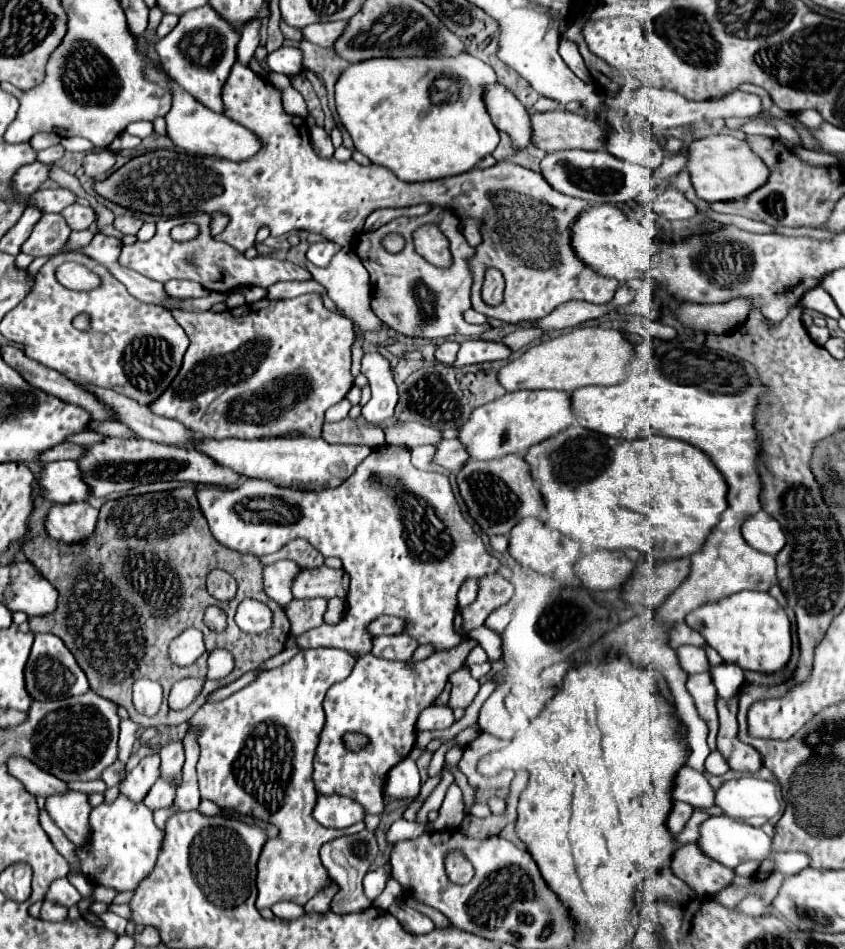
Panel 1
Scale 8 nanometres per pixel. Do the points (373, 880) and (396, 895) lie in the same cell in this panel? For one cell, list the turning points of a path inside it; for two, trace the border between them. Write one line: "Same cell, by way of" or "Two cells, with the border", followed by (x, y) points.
Two cells, with the border (373, 902), (384, 890), (388, 875), (391, 872)

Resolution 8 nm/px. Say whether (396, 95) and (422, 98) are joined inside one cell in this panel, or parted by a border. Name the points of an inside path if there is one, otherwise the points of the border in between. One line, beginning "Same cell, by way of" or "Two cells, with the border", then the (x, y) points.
Same cell, by way of (408, 100)

